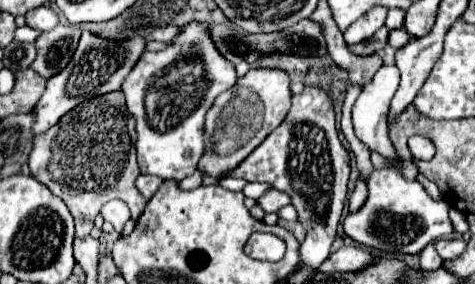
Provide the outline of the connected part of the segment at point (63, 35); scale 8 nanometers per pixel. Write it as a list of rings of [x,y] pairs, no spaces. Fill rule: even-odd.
[[[57,25],[53,31],[41,33],[35,39],[37,57],[31,63],[31,69],[35,69],[45,79],[57,75],[73,57],[79,37],[81,27],[77,25]]]

